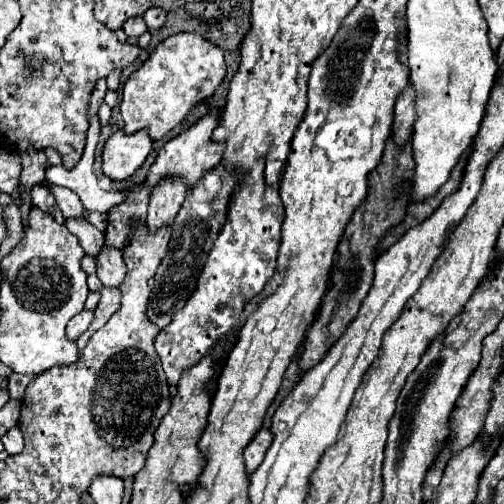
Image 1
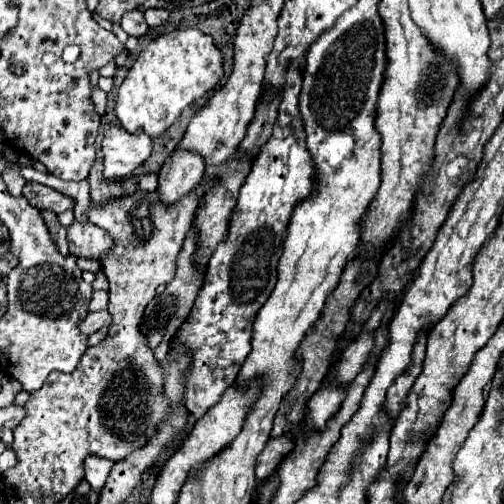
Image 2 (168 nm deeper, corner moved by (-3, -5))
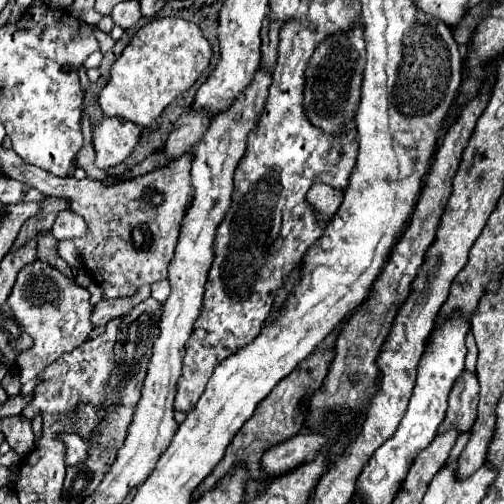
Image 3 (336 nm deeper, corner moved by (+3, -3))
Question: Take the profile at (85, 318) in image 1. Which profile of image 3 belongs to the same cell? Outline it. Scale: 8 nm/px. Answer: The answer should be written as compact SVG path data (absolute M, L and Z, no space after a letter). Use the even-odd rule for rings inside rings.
M142 287L130 299L114 299L114 301L104 301L102 299L98 305L94 305L94 311L90 315L90 321L92 321L94 327L104 327L110 319L130 313L132 307L136 307L138 303L142 303L148 297L150 297L150 287Z

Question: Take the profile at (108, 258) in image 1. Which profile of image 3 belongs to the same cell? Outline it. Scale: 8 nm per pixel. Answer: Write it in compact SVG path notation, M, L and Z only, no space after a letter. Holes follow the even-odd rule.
M66 209L60 211L54 227L52 227L52 235L62 241L62 239L72 239L72 237L86 237L88 235L88 227L84 223L84 219L80 215L76 215L74 211Z

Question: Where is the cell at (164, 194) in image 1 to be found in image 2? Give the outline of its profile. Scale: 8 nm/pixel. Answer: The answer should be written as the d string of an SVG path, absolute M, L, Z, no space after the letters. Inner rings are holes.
M176 149L162 165L158 179L158 193L164 203L174 203L190 193L204 175L204 161L196 151Z

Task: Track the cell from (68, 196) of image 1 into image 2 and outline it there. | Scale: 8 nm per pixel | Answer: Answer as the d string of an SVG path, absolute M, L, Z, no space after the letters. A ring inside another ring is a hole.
M26 183L22 195L28 199L28 203L36 209L48 209L48 211L54 211L54 213L62 213L66 209L72 209L74 207L74 201L42 183Z

